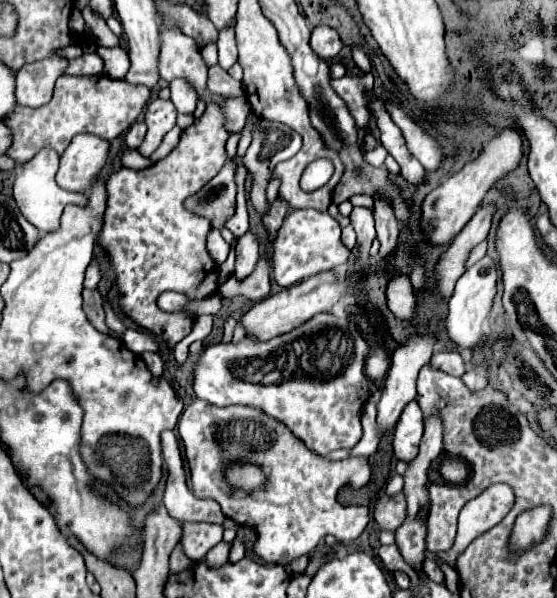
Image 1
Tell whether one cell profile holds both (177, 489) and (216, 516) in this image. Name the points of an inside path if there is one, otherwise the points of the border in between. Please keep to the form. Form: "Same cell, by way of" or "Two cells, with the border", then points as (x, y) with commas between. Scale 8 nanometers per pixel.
Same cell, by way of (182, 505), (204, 517)

